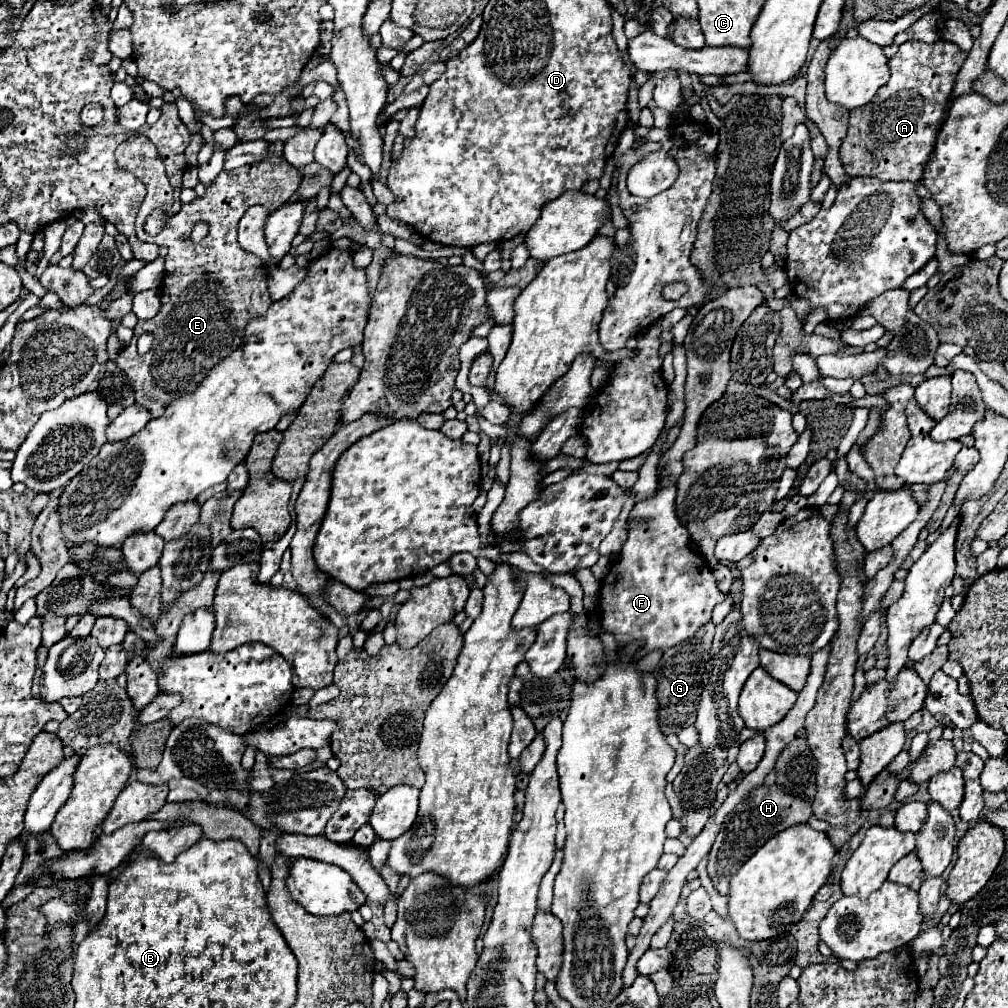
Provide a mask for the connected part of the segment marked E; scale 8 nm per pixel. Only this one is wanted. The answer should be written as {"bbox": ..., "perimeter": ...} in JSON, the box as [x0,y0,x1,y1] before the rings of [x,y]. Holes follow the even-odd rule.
{"bbox":[115,135,301,417],"perimeter":[[[133,135],[127,141],[123,141],[117,151],[115,151],[117,163],[125,169],[135,173],[147,187],[147,195],[137,211],[137,219],[135,219],[135,233],[141,241],[145,243],[157,243],[157,245],[165,245],[167,247],[167,261],[165,261],[165,277],[163,277],[163,285],[161,285],[161,311],[149,319],[149,321],[137,321],[135,329],[133,329],[133,339],[131,343],[121,349],[119,357],[117,357],[117,367],[121,371],[127,373],[127,377],[133,381],[133,389],[135,389],[135,403],[137,405],[145,405],[153,417],[159,417],[171,401],[183,397],[185,393],[195,391],[195,387],[203,381],[203,377],[207,375],[207,371],[217,365],[221,359],[225,359],[229,353],[233,353],[235,349],[239,349],[239,345],[243,343],[243,333],[245,327],[251,319],[265,315],[265,311],[271,305],[271,297],[267,293],[267,265],[251,253],[245,253],[241,249],[241,245],[237,243],[237,223],[243,217],[245,209],[249,209],[251,205],[263,205],[272,212],[285,201],[289,201],[289,197],[299,189],[301,183],[301,173],[289,165],[283,159],[283,143],[269,143],[267,149],[267,157],[243,167],[237,167],[233,171],[221,171],[209,185],[203,197],[193,199],[191,203],[185,203],[181,207],[181,211],[177,215],[173,215],[165,229],[159,235],[147,235],[143,229],[145,217],[153,211],[153,209],[167,209],[165,203],[165,173],[163,173],[163,161],[161,155],[157,151],[157,147],[145,137],[145,135]],[[197,223],[207,223],[209,225],[209,233],[201,243],[193,243],[191,241],[191,231]],[[143,333],[153,333],[153,347],[145,353],[139,355],[137,353],[137,339]]]}

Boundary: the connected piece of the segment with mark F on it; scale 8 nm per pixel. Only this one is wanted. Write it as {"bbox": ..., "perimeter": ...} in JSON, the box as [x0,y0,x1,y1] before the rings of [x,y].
{"bbox":[601,483,725,657],"perimeter":[[[669,483],[667,487],[659,487],[651,499],[637,503],[631,511],[629,521],[629,539],[623,545],[619,561],[615,561],[609,569],[609,575],[603,579],[601,585],[601,625],[613,633],[619,647],[629,641],[645,641],[645,647],[637,653],[639,657],[655,651],[655,649],[669,649],[689,637],[695,635],[699,627],[711,621],[713,607],[725,599],[725,595],[717,589],[715,577],[711,569],[705,565],[697,553],[691,551],[691,541],[687,529],[677,521],[675,515],[675,495],[677,487]]]}

